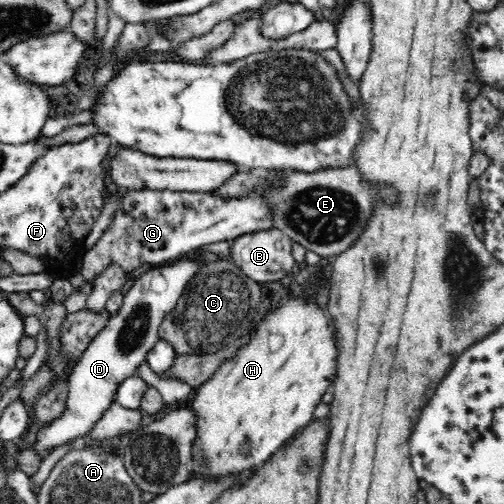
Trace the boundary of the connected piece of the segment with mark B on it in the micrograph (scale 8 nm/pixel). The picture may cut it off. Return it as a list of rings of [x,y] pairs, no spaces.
[[[278,227],[243,234],[232,241],[231,260],[244,271],[246,276],[257,283],[280,280],[283,276],[288,275],[288,272],[297,263],[292,253],[292,241]]]

